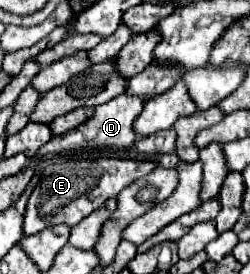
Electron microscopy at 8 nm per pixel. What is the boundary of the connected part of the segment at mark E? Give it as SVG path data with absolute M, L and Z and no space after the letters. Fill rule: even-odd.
M99 158L99 160L81 160L81 162L61 162L51 164L43 170L39 184L27 202L27 214L23 222L23 234L33 236L49 226L65 224L75 226L93 210L101 208L105 200L115 198L123 188L133 184L135 180L151 174L155 170L153 162L139 160L115 160L115 158Z

